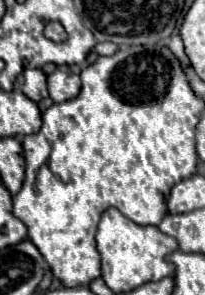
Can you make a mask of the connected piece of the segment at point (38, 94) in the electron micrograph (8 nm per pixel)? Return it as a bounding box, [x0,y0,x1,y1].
[17,69,47,103]

